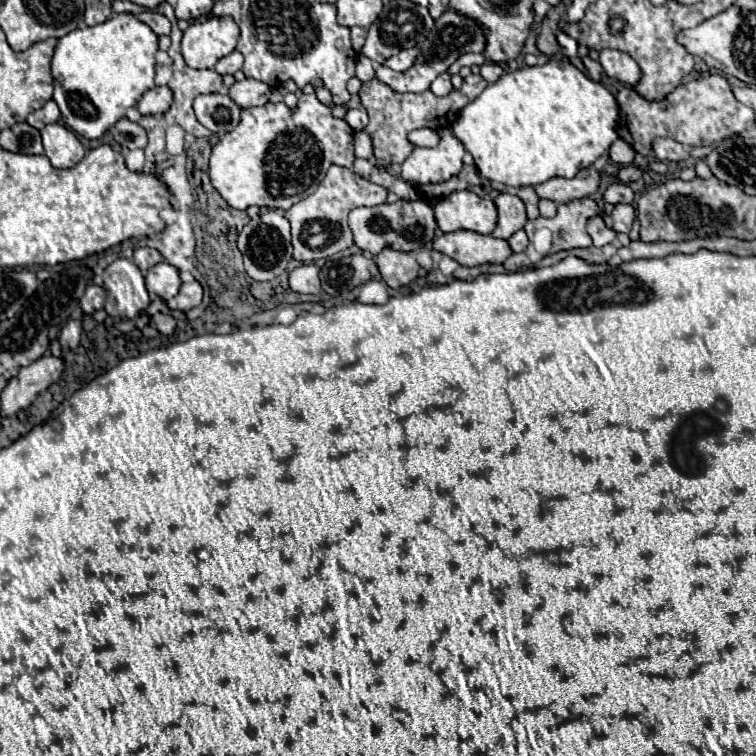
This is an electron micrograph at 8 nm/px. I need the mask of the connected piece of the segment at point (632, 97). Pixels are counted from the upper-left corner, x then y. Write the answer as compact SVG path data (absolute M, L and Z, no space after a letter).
M705 76L677 86L663 100L649 102L641 98L633 88L623 88L617 94L621 120L617 132L627 140L641 156L653 154L655 138L673 138L683 146L709 146L721 138L741 134L755 126L755 112L741 104L733 92L731 84L723 76Z

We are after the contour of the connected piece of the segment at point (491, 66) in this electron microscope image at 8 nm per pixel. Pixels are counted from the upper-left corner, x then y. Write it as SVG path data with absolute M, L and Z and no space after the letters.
M487 62L481 66L481 76L487 80L487 82L497 82L501 76L503 76L503 68L495 62Z

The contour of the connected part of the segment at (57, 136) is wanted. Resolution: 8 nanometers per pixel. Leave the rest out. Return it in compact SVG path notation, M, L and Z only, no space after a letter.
M63 124L45 126L41 138L43 138L45 156L55 168L73 168L85 156L83 144Z

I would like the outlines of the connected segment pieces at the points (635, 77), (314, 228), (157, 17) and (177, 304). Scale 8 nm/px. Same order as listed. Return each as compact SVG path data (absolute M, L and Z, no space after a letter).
M601 50L599 64L603 66L603 72L607 76L617 78L629 86L635 86L641 78L641 70L639 70L637 62L621 50Z
M331 166L327 170L327 176L323 178L321 186L301 202L293 204L285 216L291 222L291 234L293 234L293 258L299 262L311 262L319 258L333 256L341 250L347 250L353 246L353 234L347 224L349 210L357 206L377 206L387 199L387 190L379 184L373 184L361 176L357 176L353 170L343 166Z
M145 10L145 12L141 12L139 16L137 16L141 22L145 22L157 36L161 36L161 34L169 34L169 20L165 18L165 16L161 16L159 12L155 12L155 10Z
M195 280L195 282L183 284L181 290L179 290L179 294L173 300L169 300L167 304L169 304L171 310L183 310L183 312L187 312L187 310L199 306L201 304L201 298L203 298L203 288Z

